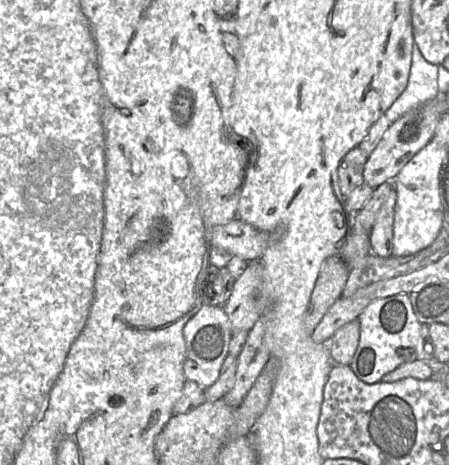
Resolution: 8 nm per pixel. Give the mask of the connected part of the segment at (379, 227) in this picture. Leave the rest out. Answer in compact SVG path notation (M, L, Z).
M395 187L377 214L370 233L372 252L380 257L390 257L393 254L393 226L397 193Z

